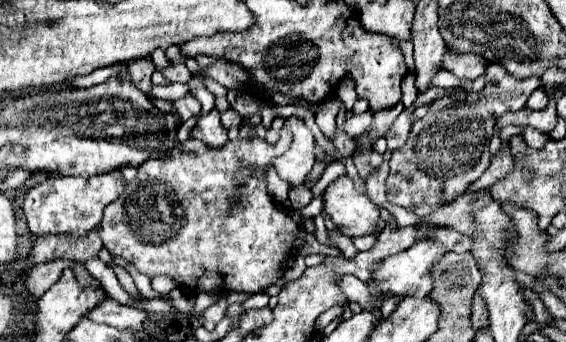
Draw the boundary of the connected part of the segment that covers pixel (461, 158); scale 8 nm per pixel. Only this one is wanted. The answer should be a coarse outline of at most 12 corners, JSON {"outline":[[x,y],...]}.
{"outline":[[488,64],[434,100],[392,152],[388,200],[424,218],[490,166],[504,112],[538,78]]}

